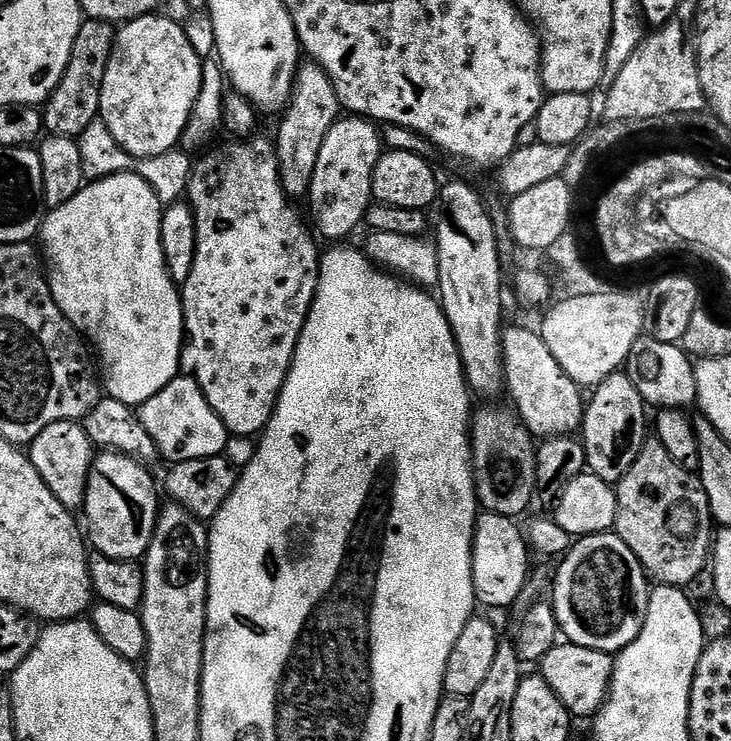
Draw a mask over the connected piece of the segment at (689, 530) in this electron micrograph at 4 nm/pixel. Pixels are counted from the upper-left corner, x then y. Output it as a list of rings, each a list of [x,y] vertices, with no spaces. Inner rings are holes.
[[[648,438],[644,441],[644,449],[638,454],[638,458],[634,462],[634,466],[630,466],[630,470],[615,485],[616,489],[616,527],[615,535],[622,538],[622,542],[626,542],[626,546],[630,546],[630,550],[634,550],[634,554],[638,558],[638,562],[643,566],[645,573],[657,585],[671,584],[673,588],[684,588],[692,584],[700,576],[700,571],[707,569],[710,564],[710,553],[712,550],[712,542],[714,539],[714,521],[712,511],[710,510],[710,502],[706,498],[706,490],[702,486],[699,475],[696,472],[688,472],[682,466],[678,466],[678,462],[674,462],[670,458],[670,454],[666,454],[666,450],[660,447],[660,441],[655,438]]]

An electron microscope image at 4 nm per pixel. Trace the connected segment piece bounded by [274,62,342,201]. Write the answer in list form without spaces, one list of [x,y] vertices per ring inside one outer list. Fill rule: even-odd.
[[[303,63],[296,73],[292,101],[282,113],[284,121],[280,124],[280,133],[277,134],[274,145],[279,164],[280,186],[285,196],[293,201],[303,201],[307,197],[314,178],[314,166],[318,166],[322,142],[326,142],[326,134],[330,134],[341,116],[342,105],[327,72],[321,71],[314,63]]]

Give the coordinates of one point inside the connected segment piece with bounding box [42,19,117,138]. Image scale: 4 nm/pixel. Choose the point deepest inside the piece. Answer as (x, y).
(75, 102)

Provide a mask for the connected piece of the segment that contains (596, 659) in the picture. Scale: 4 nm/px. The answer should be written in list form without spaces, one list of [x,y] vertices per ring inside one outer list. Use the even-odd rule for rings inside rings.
[[[557,642],[543,660],[539,661],[538,672],[544,681],[558,694],[558,698],[566,706],[566,710],[573,717],[595,717],[596,713],[604,707],[608,698],[608,690],[612,686],[612,670],[614,660],[609,653],[590,650],[586,646]]]

